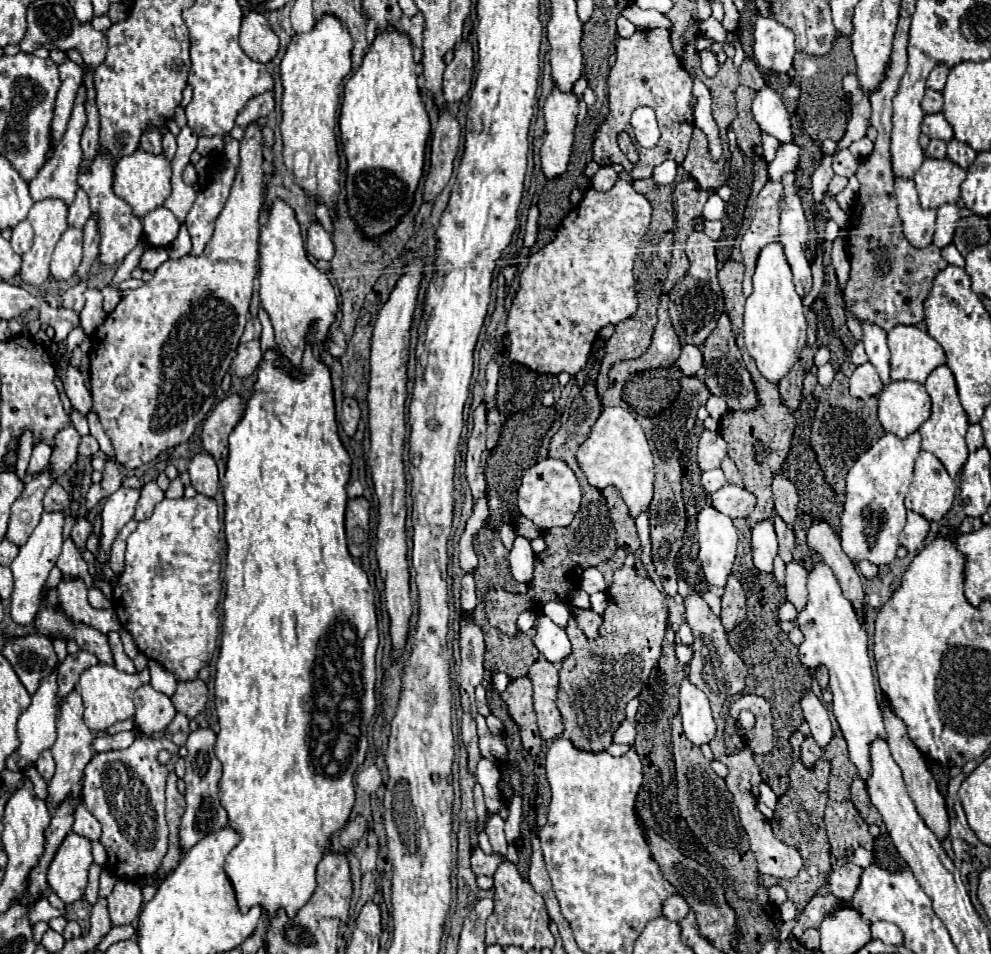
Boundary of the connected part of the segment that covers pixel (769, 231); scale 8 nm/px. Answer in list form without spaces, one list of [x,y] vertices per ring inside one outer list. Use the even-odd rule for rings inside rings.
[[[766,182],[766,186],[758,194],[752,224],[742,238],[742,258],[744,258],[742,262],[746,266],[744,296],[752,294],[752,274],[754,274],[760,250],[778,238],[782,198],[784,198],[782,182]]]

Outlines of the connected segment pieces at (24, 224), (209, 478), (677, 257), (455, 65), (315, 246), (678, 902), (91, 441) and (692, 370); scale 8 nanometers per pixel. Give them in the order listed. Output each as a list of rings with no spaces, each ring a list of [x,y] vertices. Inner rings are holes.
[[[22,220],[20,224],[16,224],[16,228],[12,230],[12,238],[10,238],[10,244],[14,248],[16,254],[24,254],[30,250],[32,246],[32,240],[34,240],[34,230],[30,226],[28,220]]]
[[[208,452],[196,454],[190,462],[188,472],[196,492],[204,496],[214,496],[218,492],[218,470],[214,458]]]
[[[674,248],[672,262],[670,262],[670,274],[668,274],[668,280],[664,282],[664,288],[662,288],[664,294],[668,294],[672,290],[672,286],[674,286],[674,282],[680,280],[686,274],[688,266],[690,266],[690,262],[686,258],[686,252],[682,248]]]
[[[464,40],[456,48],[454,60],[446,66],[446,72],[444,72],[444,98],[446,98],[446,102],[458,102],[468,94],[468,90],[472,86],[472,72],[474,72],[472,48]]]
[[[312,222],[310,228],[308,228],[306,248],[316,260],[332,260],[332,256],[334,256],[332,238],[318,222]]]
[[[678,894],[668,896],[668,900],[664,900],[664,904],[662,904],[662,916],[668,920],[676,920],[676,922],[682,920],[688,914],[688,910],[690,910],[688,902]]]
[[[82,436],[82,442],[80,442],[80,448],[78,448],[78,452],[82,454],[82,456],[94,456],[96,452],[98,452],[100,448],[98,448],[98,442],[96,442],[96,438],[94,436]]]
[[[682,344],[680,356],[676,364],[682,368],[686,376],[698,376],[702,372],[702,352],[698,346],[692,344]]]

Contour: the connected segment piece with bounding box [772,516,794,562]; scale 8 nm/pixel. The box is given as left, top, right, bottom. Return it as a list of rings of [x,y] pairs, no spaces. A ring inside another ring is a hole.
[[[774,516],[774,526],[776,526],[776,534],[778,534],[778,542],[780,542],[780,552],[778,556],[784,560],[784,562],[792,562],[792,548],[794,548],[794,532],[792,532],[792,526],[784,524],[784,520],[780,516]]]

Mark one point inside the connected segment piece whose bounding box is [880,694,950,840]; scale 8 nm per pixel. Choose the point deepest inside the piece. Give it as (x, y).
(921, 784)

